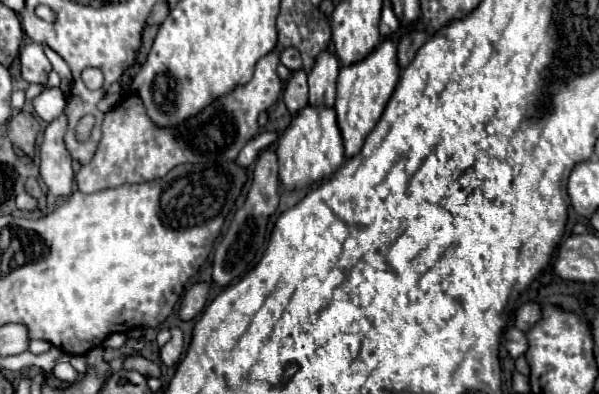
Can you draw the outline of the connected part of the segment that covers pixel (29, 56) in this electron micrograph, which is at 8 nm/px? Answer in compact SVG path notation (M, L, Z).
M38 43L22 45L20 53L18 53L18 63L20 63L20 75L26 83L38 83L38 85L46 87L52 65L50 65L48 57L44 55L42 45L38 45Z

